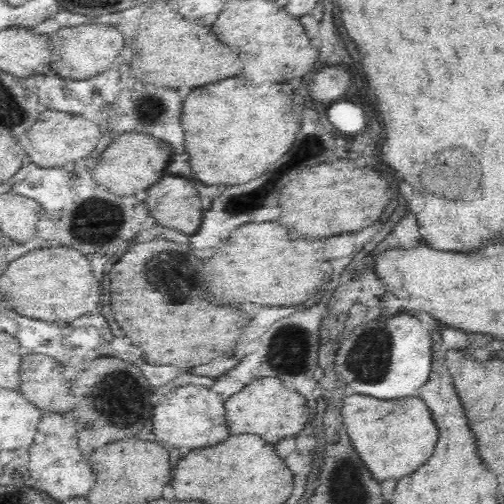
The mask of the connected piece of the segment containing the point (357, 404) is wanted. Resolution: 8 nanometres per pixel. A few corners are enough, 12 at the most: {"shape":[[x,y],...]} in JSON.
{"shape":[[419,396],[342,404],[351,445],[379,483],[412,474],[438,428]]}

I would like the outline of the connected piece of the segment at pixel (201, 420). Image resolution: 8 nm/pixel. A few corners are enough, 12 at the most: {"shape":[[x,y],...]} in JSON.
{"shape":[[180,386],[154,408],[156,442],[212,446],[230,436],[226,401]]}

